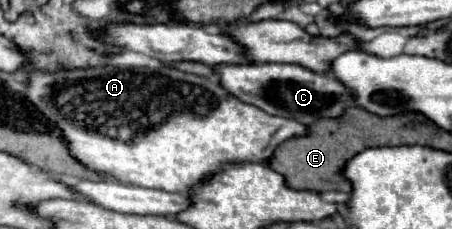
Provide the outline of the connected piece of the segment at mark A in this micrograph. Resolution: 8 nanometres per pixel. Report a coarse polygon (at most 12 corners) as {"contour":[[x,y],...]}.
{"contour":[[32,73],[72,157],[190,193],[308,127],[216,75]]}

